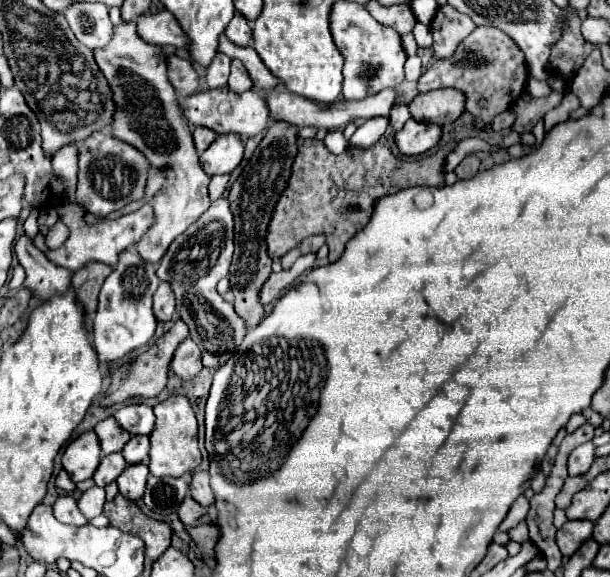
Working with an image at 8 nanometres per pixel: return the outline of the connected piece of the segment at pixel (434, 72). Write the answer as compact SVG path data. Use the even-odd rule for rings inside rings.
M476 27L466 39L462 39L462 43L458 45L456 53L450 59L436 59L422 73L422 77L418 79L418 93L442 87L454 87L466 95L465 110L476 119L482 119L486 125L490 125L494 121L494 117L490 119L490 113L506 111L526 91L526 81L528 81L528 65L520 47L504 31L498 31L496 27ZM486 83L524 83L524 89L508 91L508 87L504 85L492 87Z

